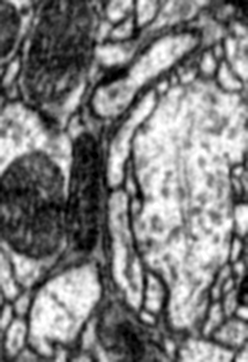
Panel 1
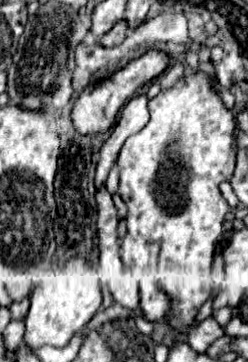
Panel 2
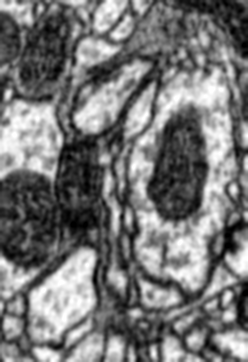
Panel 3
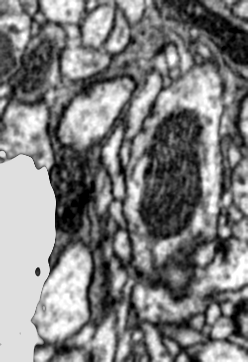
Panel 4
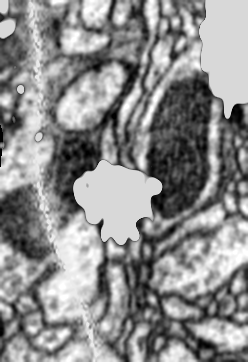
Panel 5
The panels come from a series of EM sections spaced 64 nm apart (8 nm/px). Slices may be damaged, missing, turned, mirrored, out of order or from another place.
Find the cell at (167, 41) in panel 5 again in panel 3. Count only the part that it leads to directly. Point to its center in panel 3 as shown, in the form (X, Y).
(138, 117)

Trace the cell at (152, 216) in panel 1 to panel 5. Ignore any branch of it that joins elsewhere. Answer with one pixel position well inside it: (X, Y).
(178, 141)

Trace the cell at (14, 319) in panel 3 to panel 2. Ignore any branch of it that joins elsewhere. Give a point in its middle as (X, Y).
(13, 335)

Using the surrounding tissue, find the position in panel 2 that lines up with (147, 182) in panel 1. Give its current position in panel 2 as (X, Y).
(134, 194)

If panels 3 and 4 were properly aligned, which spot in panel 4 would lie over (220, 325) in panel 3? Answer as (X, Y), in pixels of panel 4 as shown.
(209, 341)

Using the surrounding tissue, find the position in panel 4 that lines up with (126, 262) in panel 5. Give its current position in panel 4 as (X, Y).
(117, 282)

